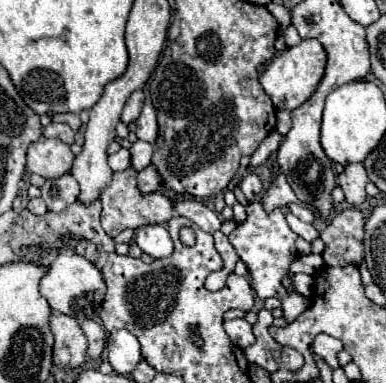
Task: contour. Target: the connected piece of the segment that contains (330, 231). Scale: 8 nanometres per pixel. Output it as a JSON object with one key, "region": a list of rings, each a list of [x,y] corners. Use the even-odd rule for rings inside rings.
{"region":[[[359,208],[339,212],[321,232],[321,240],[325,242],[323,250],[325,264],[327,266],[359,264],[365,256],[363,236],[365,236],[363,212]]]}

